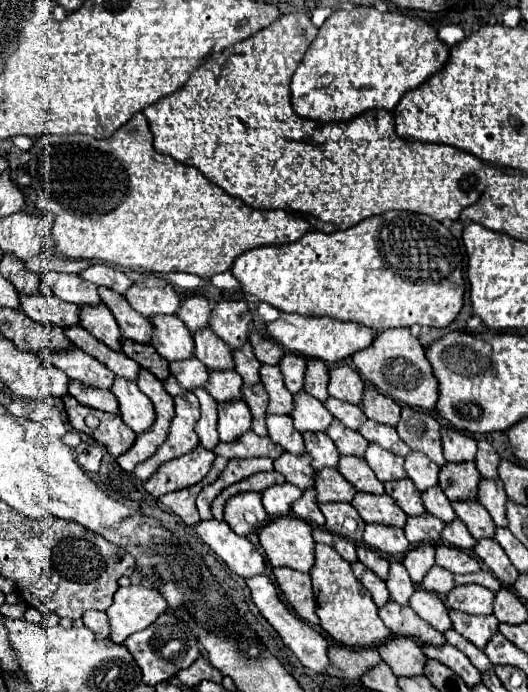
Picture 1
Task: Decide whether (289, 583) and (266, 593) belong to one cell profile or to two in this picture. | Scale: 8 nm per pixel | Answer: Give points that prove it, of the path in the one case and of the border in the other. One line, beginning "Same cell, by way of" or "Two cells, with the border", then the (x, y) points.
Two cells, with the border (275, 584), (282, 598), (290, 605), (291, 609), (302, 620), (319, 628)

